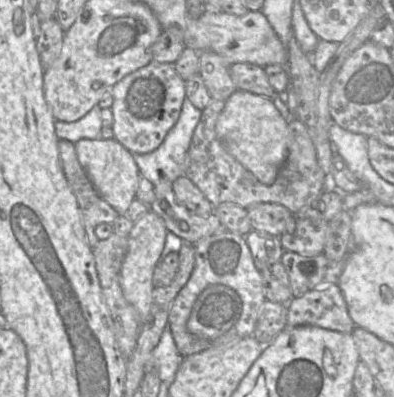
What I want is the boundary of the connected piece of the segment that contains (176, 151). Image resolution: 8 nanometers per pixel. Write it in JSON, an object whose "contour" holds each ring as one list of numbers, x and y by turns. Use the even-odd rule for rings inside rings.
{"contour":[[185,97,178,120,161,145,150,153,132,153,140,175,154,186,159,185,160,175,171,183,180,176,185,176,185,157,200,121,201,111]]}

